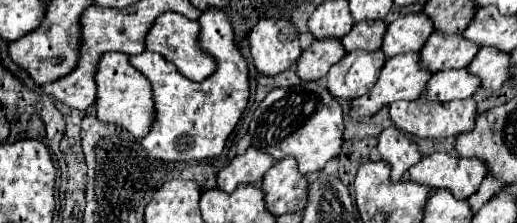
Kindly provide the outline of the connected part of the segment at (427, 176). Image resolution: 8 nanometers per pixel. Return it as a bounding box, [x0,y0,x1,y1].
[408,153,488,199]

